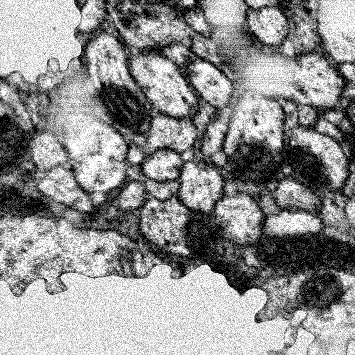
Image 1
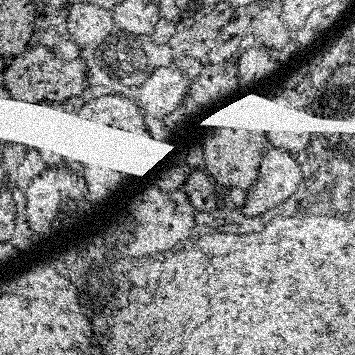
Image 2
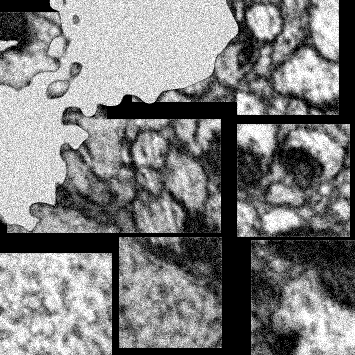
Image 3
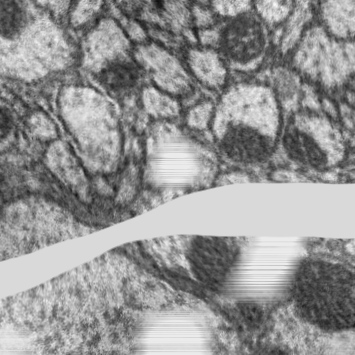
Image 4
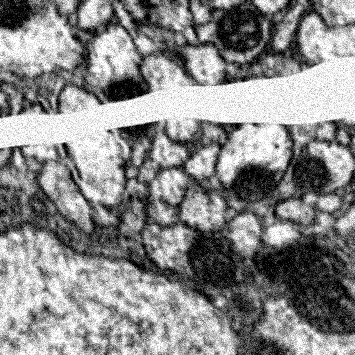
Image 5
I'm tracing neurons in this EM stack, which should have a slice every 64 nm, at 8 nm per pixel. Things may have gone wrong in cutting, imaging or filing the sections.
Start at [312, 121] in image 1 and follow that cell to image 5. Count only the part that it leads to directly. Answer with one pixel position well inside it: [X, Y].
[326, 131]

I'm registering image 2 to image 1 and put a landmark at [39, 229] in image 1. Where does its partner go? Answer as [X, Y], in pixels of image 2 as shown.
[296, 235]

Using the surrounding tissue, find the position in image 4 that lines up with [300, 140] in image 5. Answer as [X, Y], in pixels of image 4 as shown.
[285, 108]

